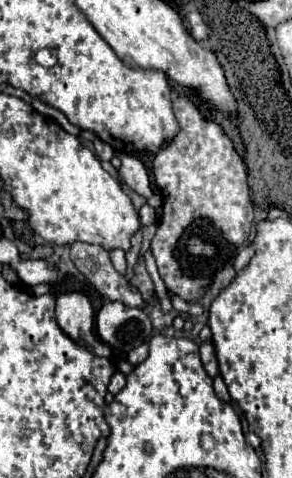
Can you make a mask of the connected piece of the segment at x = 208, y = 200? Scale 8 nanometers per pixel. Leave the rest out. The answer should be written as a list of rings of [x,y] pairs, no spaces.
[[[179,95],[173,103],[173,113],[179,123],[179,133],[169,147],[161,149],[153,159],[153,177],[163,197],[163,213],[149,249],[165,287],[185,301],[195,301],[211,285],[211,279],[185,275],[175,251],[179,237],[183,237],[187,227],[203,221],[221,231],[229,243],[239,247],[251,235],[253,203],[249,197],[245,165],[223,129],[213,121],[203,121],[197,105],[187,95]]]

